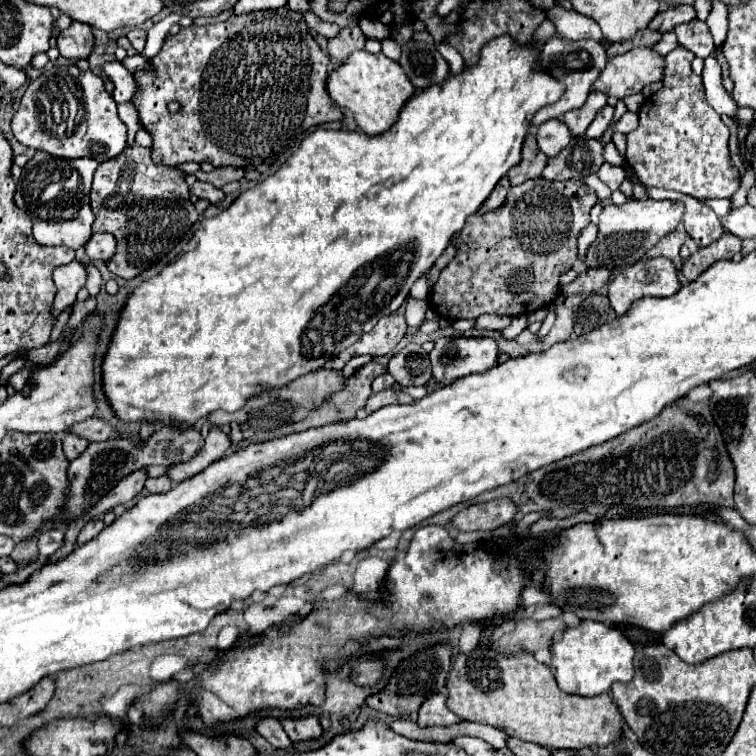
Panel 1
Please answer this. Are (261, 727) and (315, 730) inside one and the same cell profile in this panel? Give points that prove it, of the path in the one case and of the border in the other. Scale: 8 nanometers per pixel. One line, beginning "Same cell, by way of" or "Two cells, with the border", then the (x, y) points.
Two cells, with the border (279, 719), (282, 728), (284, 728), (286, 734), (290, 737), (290, 740), (293, 743)

